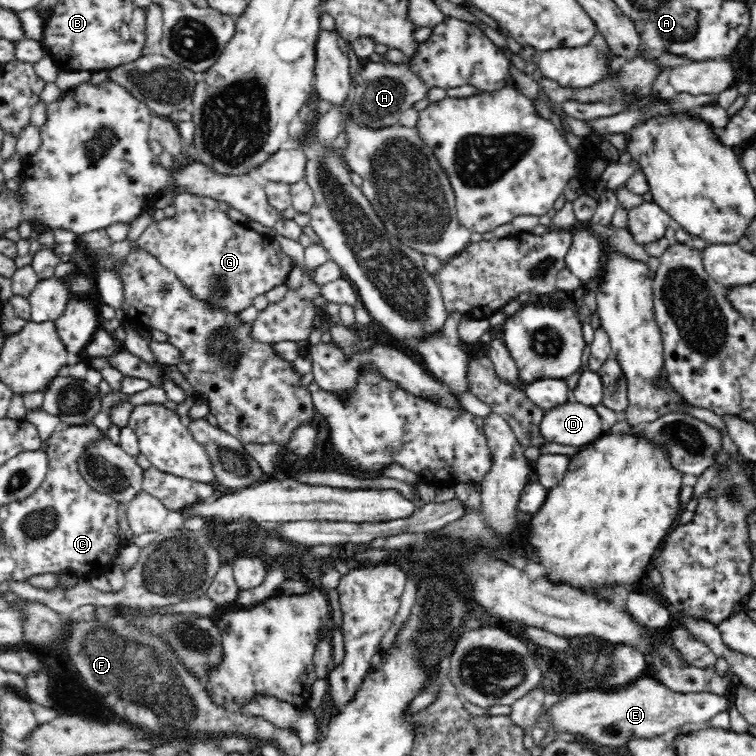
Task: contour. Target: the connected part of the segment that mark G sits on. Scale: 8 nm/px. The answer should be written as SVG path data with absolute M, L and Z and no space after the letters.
M187 190L173 200L175 215L152 222L137 238L138 246L152 253L171 270L192 297L219 312L240 314L260 294L285 284L295 264L271 235L261 235L228 217L227 202Z

